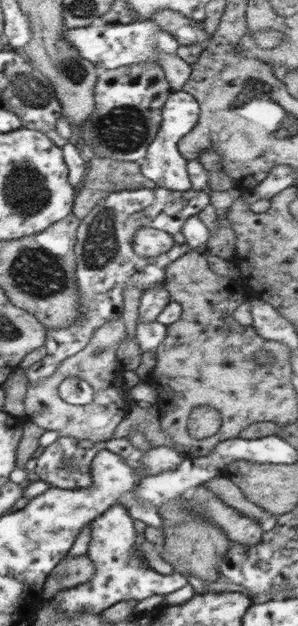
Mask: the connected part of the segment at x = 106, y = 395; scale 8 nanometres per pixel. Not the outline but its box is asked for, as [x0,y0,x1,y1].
[24,319,135,442]

